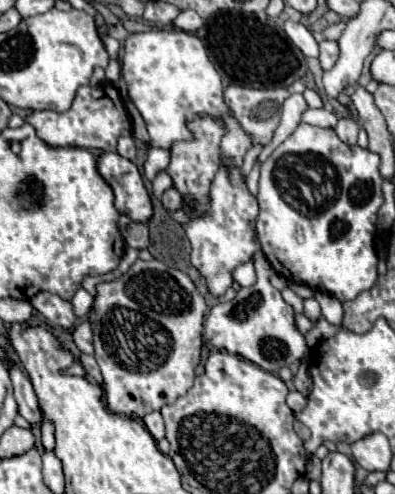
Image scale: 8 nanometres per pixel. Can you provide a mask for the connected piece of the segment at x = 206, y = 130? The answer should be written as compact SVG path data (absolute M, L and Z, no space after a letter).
M199 117L197 121L191 121L189 129L193 131L193 141L181 141L171 147L171 163L167 171L173 177L175 189L193 199L197 203L197 211L205 211L209 205L207 191L219 169L219 143L225 129L223 123L213 117Z

